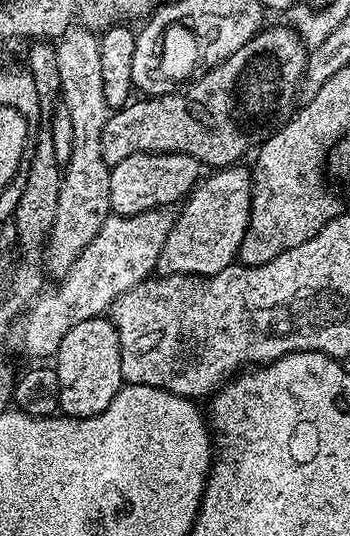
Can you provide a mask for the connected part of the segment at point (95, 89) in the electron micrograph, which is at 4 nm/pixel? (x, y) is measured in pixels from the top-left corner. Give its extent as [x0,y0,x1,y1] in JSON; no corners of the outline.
[46,68,111,276]

